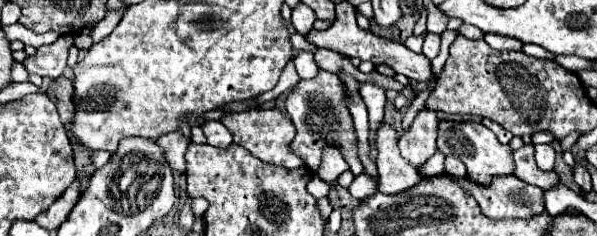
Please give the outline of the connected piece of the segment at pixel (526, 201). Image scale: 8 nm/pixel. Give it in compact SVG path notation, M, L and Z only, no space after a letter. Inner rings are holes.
M517 176L513 178L495 178L491 186L475 186L475 182L467 182L467 178L457 180L463 190L475 196L481 204L481 210L487 218L503 220L503 218L533 218L543 214L545 200L543 190L539 186L531 186L521 182Z

